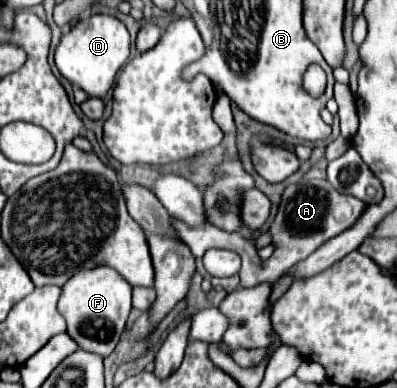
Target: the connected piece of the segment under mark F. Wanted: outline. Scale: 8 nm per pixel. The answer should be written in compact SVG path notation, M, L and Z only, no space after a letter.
M109 266L83 270L69 278L59 298L59 312L67 320L67 334L71 334L79 348L99 356L109 356L113 352L131 312L131 290L131 284Z

